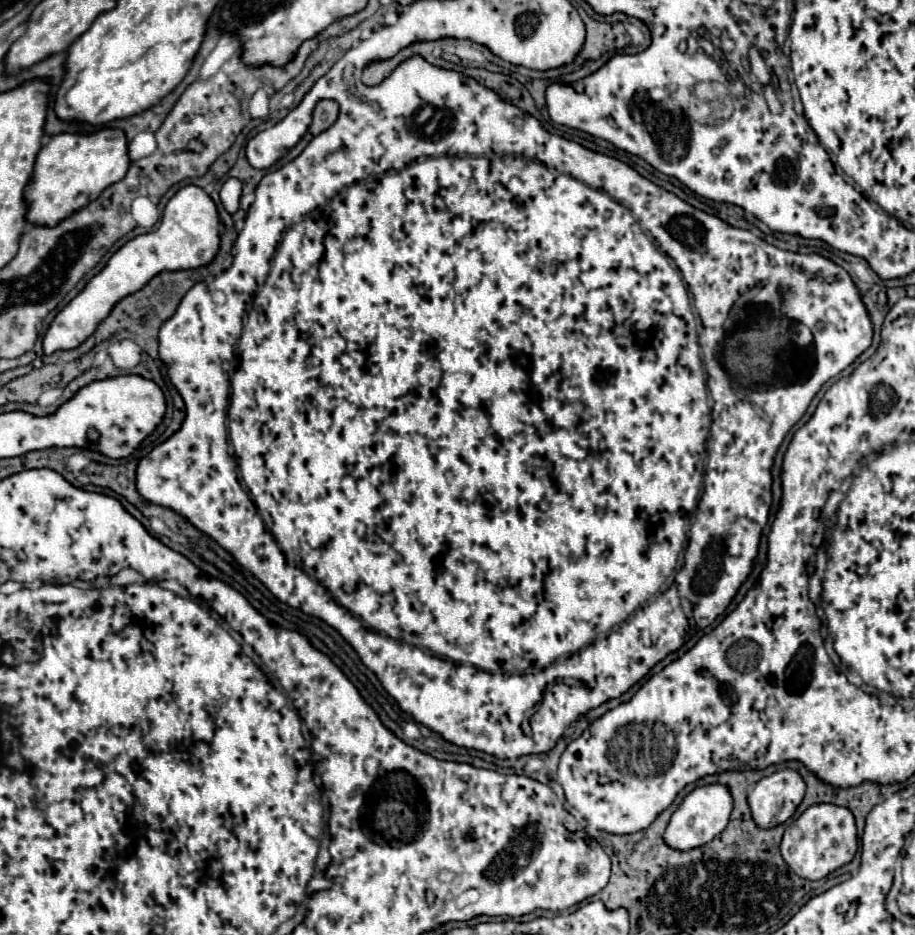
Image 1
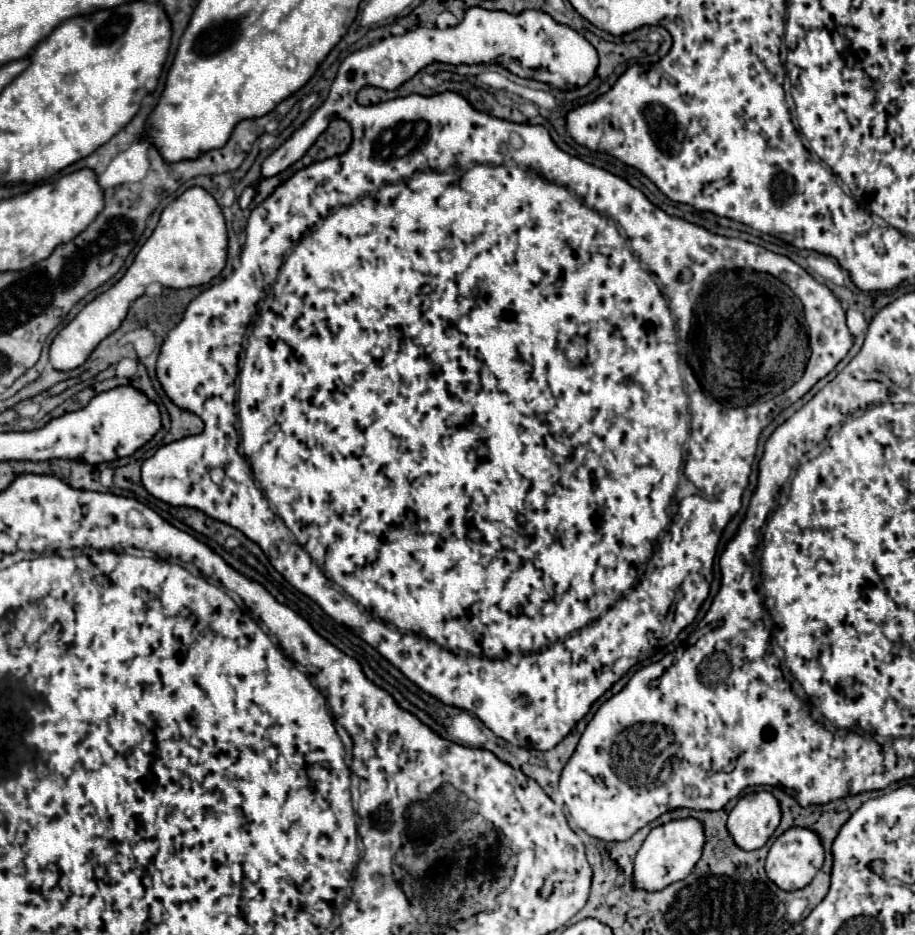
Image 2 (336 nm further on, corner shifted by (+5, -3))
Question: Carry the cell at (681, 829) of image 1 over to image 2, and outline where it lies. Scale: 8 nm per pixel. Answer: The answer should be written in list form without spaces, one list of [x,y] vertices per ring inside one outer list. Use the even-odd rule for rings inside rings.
[[[694,818],[674,820],[654,828],[634,858],[634,872],[632,872],[634,888],[656,892],[670,886],[672,882],[684,880],[700,860],[702,848],[704,848],[704,828]]]

